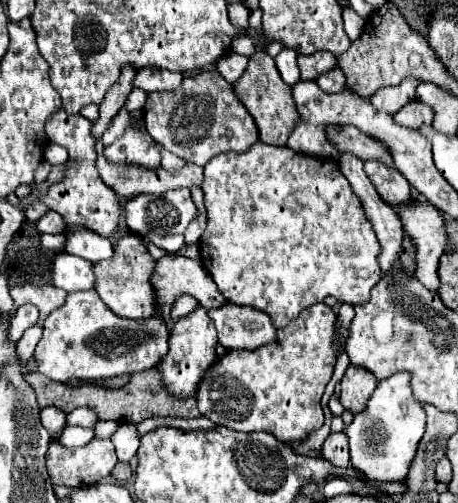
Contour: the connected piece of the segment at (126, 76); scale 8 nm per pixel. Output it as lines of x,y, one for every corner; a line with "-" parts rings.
123,67
121,77
107,91
105,99
99,105
99,119
91,127
91,133
95,135
95,139
101,139
103,137
103,131
107,129
107,123
111,123
111,115
115,115
115,111
119,111
119,107
123,107
127,95
133,89
133,85
131,85
133,83
133,77
135,77
135,71
131,67

